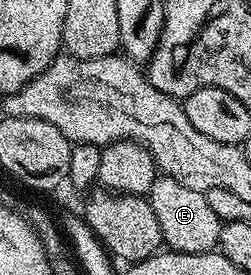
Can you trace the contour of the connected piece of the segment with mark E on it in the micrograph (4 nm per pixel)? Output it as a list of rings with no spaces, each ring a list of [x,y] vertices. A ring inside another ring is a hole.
[[[161,174],[147,194],[151,210],[155,210],[155,219],[159,221],[159,230],[164,247],[171,252],[199,254],[214,251],[219,245],[219,234],[223,221],[207,206],[207,198],[183,182],[175,182],[171,177]]]

